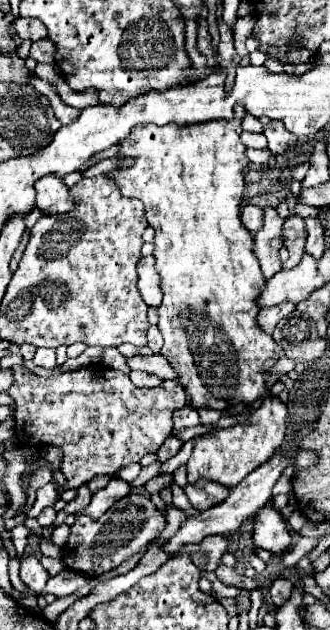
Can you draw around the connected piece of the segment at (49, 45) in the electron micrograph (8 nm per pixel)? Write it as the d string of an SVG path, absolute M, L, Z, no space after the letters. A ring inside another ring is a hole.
M49 39L35 41L31 45L31 57L37 63L53 63L55 61L55 45L53 45L53 41L49 41Z

